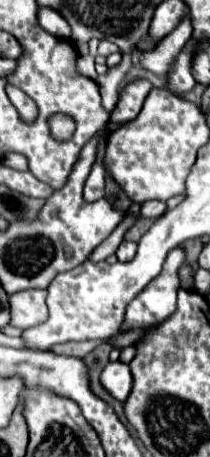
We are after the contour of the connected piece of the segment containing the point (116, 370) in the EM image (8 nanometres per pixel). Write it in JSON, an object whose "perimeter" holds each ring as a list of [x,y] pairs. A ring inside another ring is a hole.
{"perimeter":[[[115,361],[115,363],[107,363],[105,369],[101,371],[101,385],[105,391],[109,391],[117,401],[125,401],[125,397],[131,391],[131,371],[129,365]]]}

